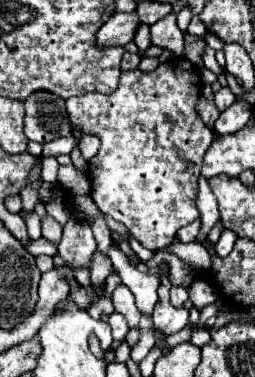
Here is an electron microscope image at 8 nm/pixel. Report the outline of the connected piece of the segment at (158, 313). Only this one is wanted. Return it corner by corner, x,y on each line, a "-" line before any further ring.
164,262
160,264
163,269
160,287
158,287
158,303
154,305
154,327
164,333
164,335
172,335
176,331
180,331
186,323
188,323
188,309
186,307
174,307
170,303
169,291
172,287
169,281
169,272
164,269

